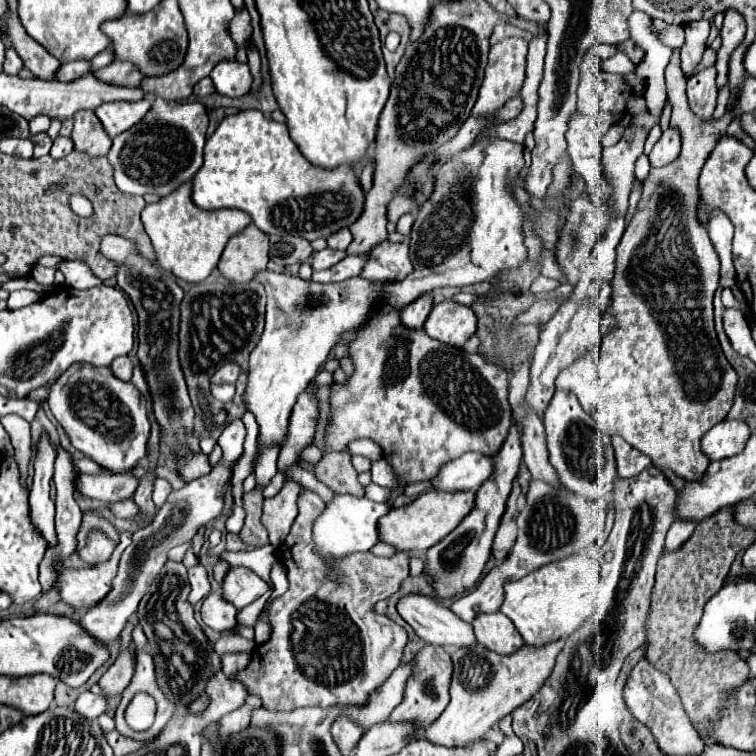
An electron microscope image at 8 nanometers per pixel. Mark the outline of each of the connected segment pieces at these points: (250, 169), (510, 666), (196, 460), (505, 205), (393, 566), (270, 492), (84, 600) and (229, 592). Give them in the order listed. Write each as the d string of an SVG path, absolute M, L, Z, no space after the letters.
M260 110L226 116L206 140L204 164L194 176L192 200L202 210L244 210L266 234L292 234L310 242L348 228L364 210L364 190L352 166L318 168L310 164L288 136L286 124L266 118Z
M556 640L544 646L524 646L510 656L496 654L482 644L458 648L452 654L454 674L450 684L450 704L442 716L428 728L426 740L438 746L470 746L486 738L486 732L498 724L504 716L512 714L518 706L528 702L548 680L554 670L554 660L562 650L564 640Z
M108 234L102 240L102 254L116 264L120 264L120 272L116 276L118 286L128 294L132 300L136 314L138 314L138 362L144 370L144 378L150 388L154 420L160 426L160 446L168 448L174 454L176 470L184 482L190 482L198 476L204 476L212 470L206 454L194 454L186 438L194 432L194 408L186 390L184 374L180 368L178 358L178 328L180 328L180 302L182 302L182 288L174 282L174 278L164 278L162 272L148 264L138 252L136 244L124 240L122 236Z
M484 138L440 168L434 194L420 208L412 226L410 260L414 260L414 272L400 282L380 284L354 276L344 282L318 284L270 270L256 272L256 280L264 284L268 294L266 328L250 354L242 398L260 428L258 452L284 444L296 396L310 384L344 334L358 332L368 324L374 310L402 310L416 298L442 286L462 288L478 282L498 286L500 280L496 276L500 270L520 268L526 262L526 248L520 236L524 212L510 194L510 188L522 182L518 176L524 166L522 150L524 146L508 140Z
M304 488L298 496L298 518L286 538L286 544L280 548L282 562L288 570L288 582L290 590L274 600L268 622L272 626L272 636L264 644L264 656L260 652L254 652L250 664L230 676L230 680L238 680L246 686L248 694L256 694L262 700L262 706L266 710L294 710L294 708L306 708L306 706L318 706L318 708L332 708L332 706L364 706L372 692L376 692L388 676L394 672L394 668L402 662L402 650L408 642L408 634L402 626L392 622L386 616L374 614L374 604L378 600L390 598L410 570L410 558L412 552L396 552L392 558L380 558L372 552L354 552L348 556L342 556L340 560L334 560L330 564L324 564L324 558L316 556L314 552L314 540L312 540L312 526L314 520L322 514L326 504L322 498Z
M278 472L278 474L270 480L270 484L264 488L264 498L271 498L278 494L278 492L282 490L282 486L284 486L284 480L286 480L286 478L284 478L284 474L280 474L280 472Z
M124 532L110 560L102 564L72 569L58 564L59 575L55 588L59 590L61 598L71 606L88 608L90 604L100 600L100 596L106 596L108 588L112 588L112 578L116 576L118 560L126 550L126 546L130 544L130 536L132 536L130 532Z
M230 566L222 588L224 588L224 598L232 602L238 610L242 610L244 606L260 598L268 590L268 584L250 568Z

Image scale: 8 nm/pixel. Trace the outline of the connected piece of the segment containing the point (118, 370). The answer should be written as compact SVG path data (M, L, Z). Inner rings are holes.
M128 356L116 358L110 368L88 372L80 372L80 364L76 364L76 368L64 372L64 376L60 376L60 380L50 386L48 406L58 424L68 434L70 444L110 474L130 472L148 452L150 420L146 414L146 398L132 382L128 382L132 378L132 370L134 364ZM70 376L82 376L82 380L70 386Z

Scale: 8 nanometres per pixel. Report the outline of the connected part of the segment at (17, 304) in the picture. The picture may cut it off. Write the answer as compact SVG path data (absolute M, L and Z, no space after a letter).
M18 290L18 292L12 292L10 298L8 298L8 310L18 310L18 308L24 308L24 306L30 306L34 302L38 302L40 296L32 290Z

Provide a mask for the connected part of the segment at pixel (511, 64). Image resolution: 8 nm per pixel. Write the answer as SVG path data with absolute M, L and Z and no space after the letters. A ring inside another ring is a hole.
M506 38L506 40L498 42L496 46L490 48L486 78L482 82L480 96L478 96L476 106L472 110L474 116L492 114L498 108L502 108L508 98L514 98L514 96L520 94L520 88L522 88L522 82L524 82L524 70L526 70L526 52L528 52L528 42L522 40L522 38Z

